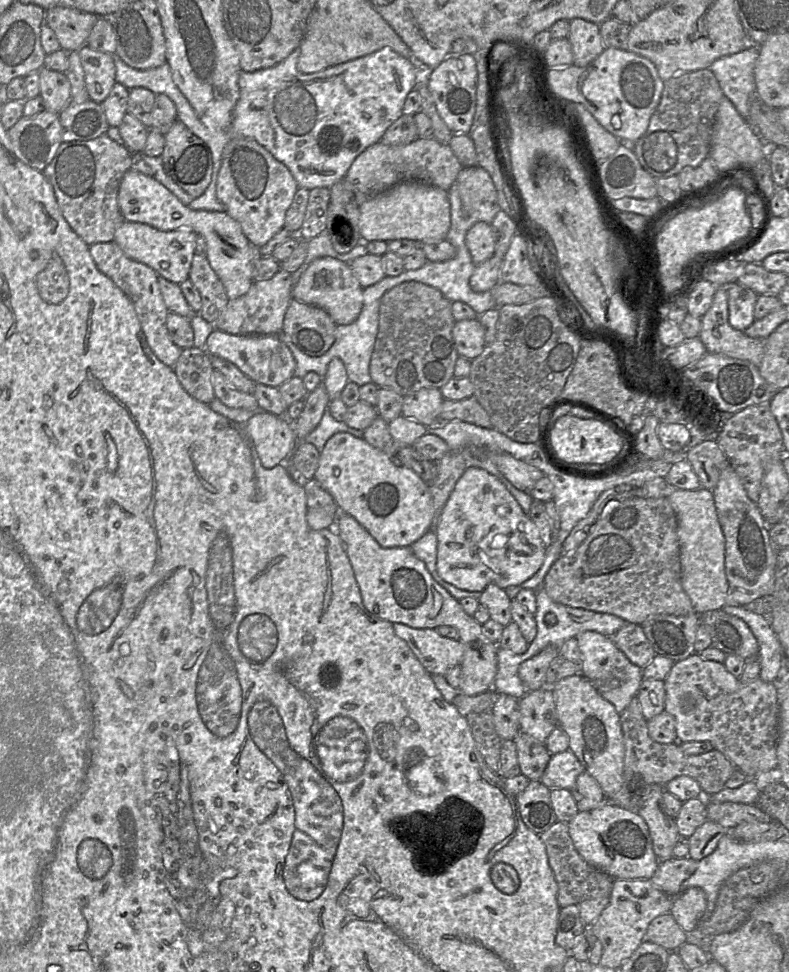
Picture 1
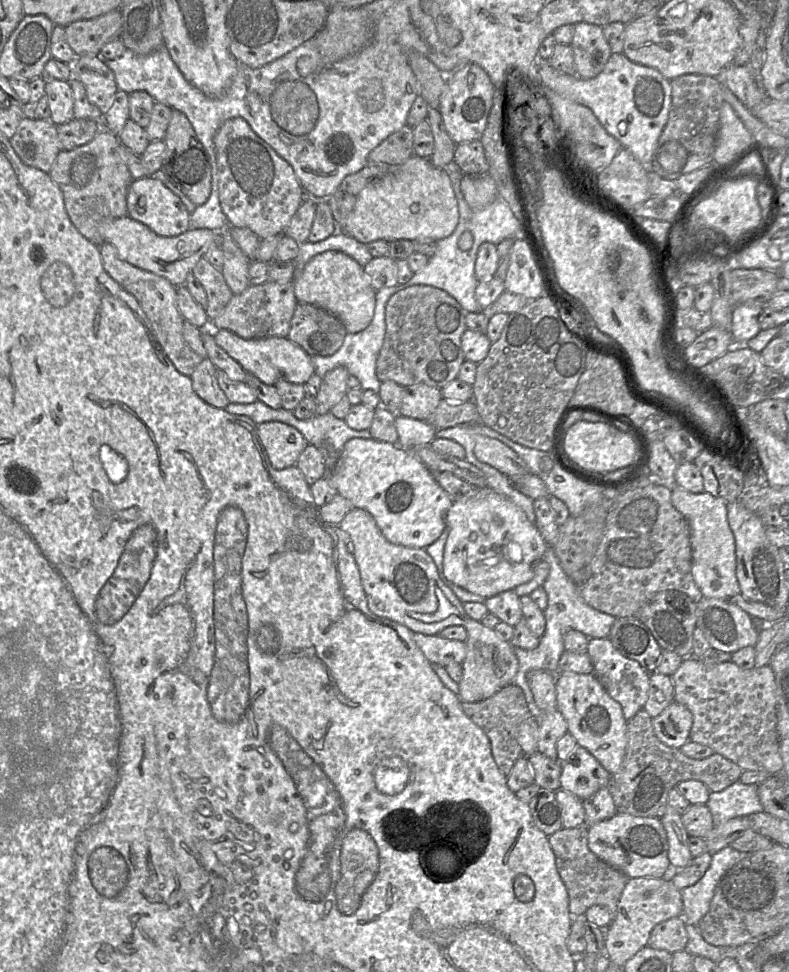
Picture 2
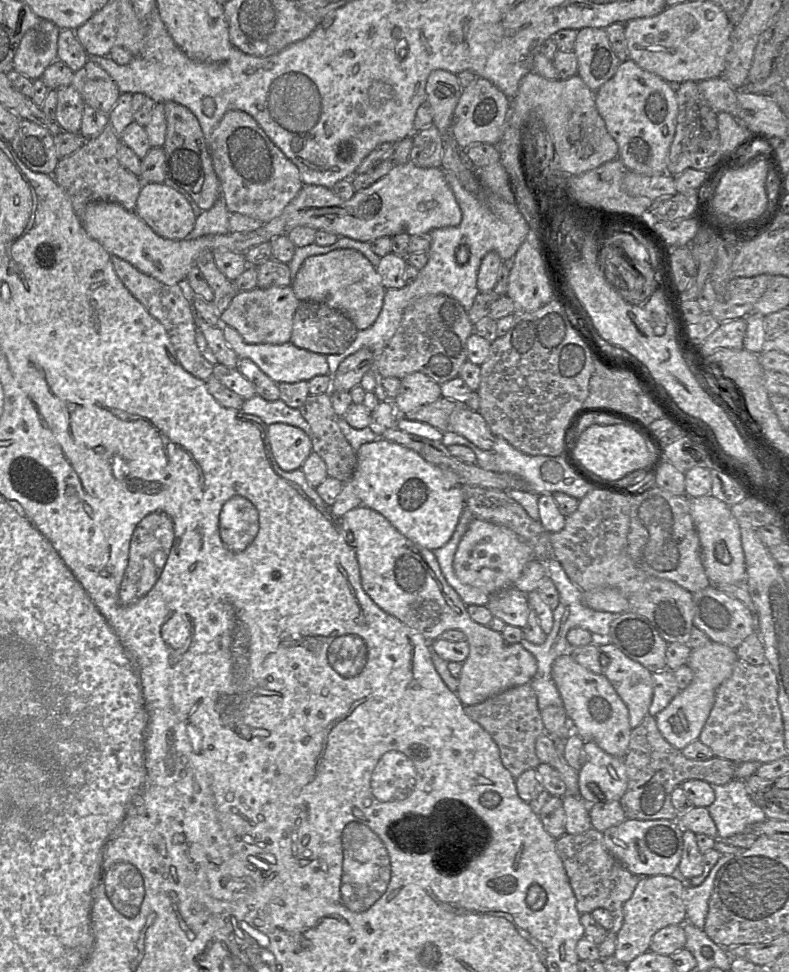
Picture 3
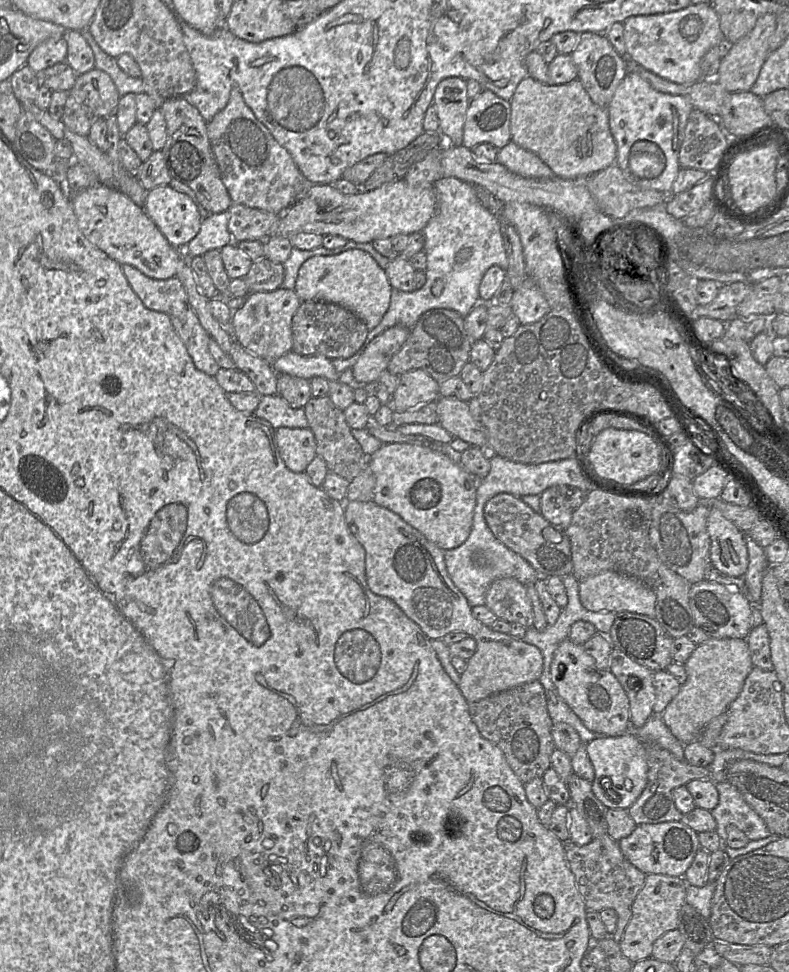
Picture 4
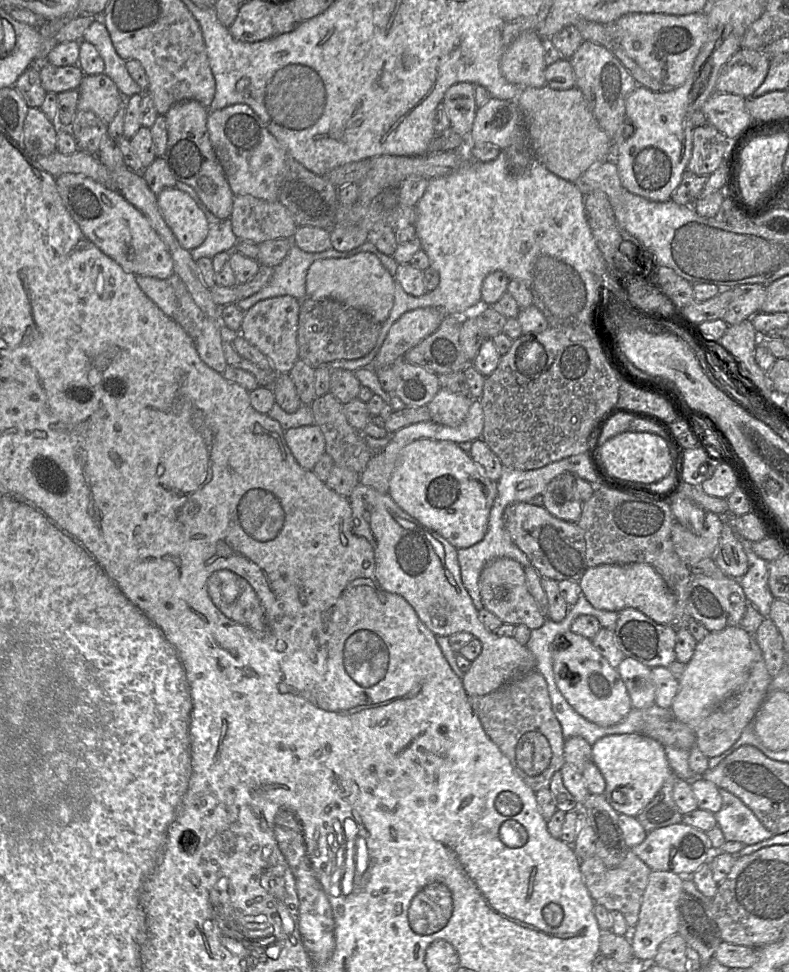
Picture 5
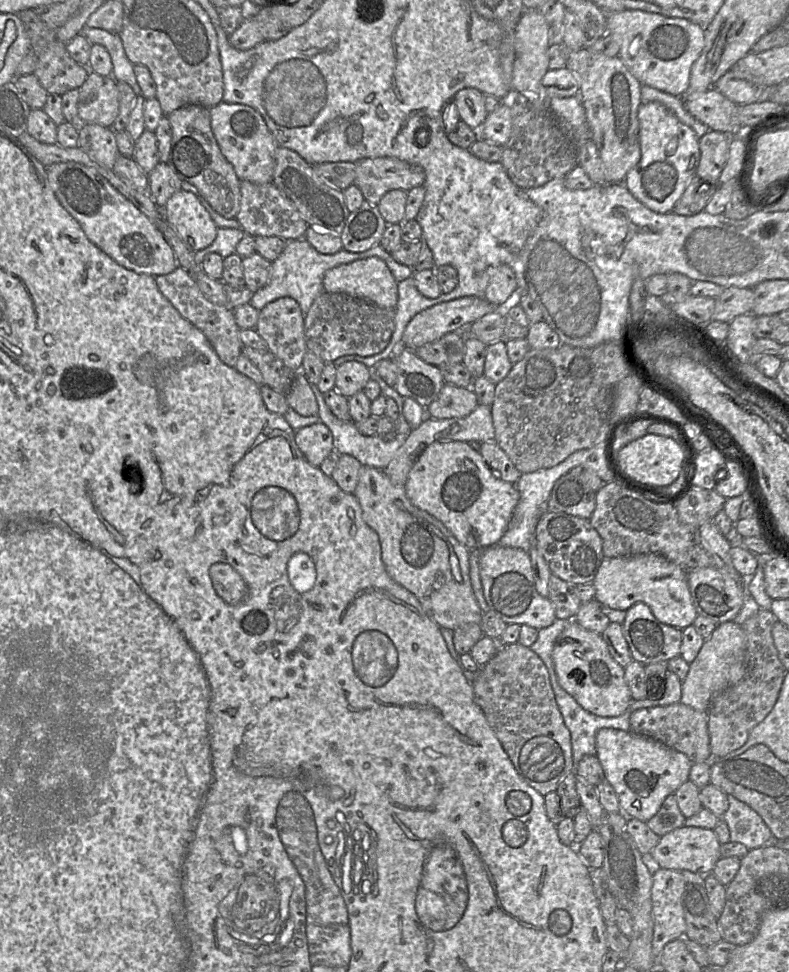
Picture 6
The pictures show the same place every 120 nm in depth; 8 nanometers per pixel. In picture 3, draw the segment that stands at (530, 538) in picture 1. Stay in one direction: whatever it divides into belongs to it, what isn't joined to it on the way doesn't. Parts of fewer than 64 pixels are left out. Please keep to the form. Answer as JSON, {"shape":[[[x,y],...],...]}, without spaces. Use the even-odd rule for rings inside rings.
{"shape":[[[474,518],[462,536],[453,559],[456,576],[463,584],[487,594],[513,586],[525,565],[534,559],[531,546],[511,529]]]}

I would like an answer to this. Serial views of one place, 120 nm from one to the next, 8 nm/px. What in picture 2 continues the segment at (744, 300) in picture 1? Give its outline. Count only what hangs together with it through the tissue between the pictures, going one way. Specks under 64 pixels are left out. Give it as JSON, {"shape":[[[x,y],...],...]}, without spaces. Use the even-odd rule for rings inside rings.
{"shape":[[[747,300],[732,310],[731,334],[736,345],[744,345],[760,331],[759,316],[766,303]]]}

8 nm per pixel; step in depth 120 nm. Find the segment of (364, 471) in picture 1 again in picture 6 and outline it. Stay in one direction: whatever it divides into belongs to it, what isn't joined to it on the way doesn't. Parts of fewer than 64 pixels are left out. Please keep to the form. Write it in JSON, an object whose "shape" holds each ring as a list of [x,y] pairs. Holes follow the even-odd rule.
{"shape":[[[433,442],[417,457],[404,489],[411,503],[437,518],[469,550],[497,545],[519,500],[515,485],[502,480],[467,442]]]}

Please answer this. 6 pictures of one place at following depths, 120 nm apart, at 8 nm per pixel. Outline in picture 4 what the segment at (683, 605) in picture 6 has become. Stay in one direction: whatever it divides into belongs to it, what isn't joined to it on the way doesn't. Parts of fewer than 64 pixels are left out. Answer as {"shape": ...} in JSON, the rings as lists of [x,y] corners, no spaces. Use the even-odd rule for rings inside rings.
{"shape":[[[606,571],[579,582],[579,599],[583,607],[592,612],[632,612],[655,616],[656,596],[641,580],[621,573]]]}

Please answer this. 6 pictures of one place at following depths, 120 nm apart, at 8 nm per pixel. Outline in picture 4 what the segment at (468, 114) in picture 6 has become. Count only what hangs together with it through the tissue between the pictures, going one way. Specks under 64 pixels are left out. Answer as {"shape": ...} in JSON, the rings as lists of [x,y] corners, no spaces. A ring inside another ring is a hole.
{"shape":[[[447,77],[436,87],[433,105],[439,119],[439,132],[449,145],[462,145],[469,101],[466,80],[463,78]]]}

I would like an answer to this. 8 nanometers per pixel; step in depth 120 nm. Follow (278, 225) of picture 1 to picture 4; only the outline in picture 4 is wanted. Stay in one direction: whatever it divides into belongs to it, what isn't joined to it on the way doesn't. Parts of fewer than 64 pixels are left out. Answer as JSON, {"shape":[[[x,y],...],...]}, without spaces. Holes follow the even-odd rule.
{"shape":[[[232,88],[226,107],[207,123],[207,135],[219,167],[222,182],[232,203],[278,215],[294,203],[296,184],[302,181],[303,175],[290,153],[275,140],[267,127],[256,118],[252,110],[246,105],[238,88]]]}

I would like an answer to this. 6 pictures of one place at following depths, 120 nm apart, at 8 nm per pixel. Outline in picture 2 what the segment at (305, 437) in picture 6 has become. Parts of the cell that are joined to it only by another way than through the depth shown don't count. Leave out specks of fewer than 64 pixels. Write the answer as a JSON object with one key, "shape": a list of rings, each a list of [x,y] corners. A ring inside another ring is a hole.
{"shape":[[[279,421],[258,424],[257,433],[276,470],[296,465],[300,454],[308,445],[298,429]]]}

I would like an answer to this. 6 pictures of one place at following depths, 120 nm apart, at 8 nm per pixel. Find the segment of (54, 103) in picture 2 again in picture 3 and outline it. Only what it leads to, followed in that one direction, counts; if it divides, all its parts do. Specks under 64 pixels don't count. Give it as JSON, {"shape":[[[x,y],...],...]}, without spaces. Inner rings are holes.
{"shape":[[[72,85],[57,91],[55,120],[67,132],[80,133],[85,103],[80,93]]]}

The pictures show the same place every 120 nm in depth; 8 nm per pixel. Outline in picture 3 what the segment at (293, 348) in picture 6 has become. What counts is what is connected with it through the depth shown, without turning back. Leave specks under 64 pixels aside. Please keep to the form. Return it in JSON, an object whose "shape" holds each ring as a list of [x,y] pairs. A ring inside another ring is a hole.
{"shape":[[[279,286],[270,288],[256,287],[249,291],[238,291],[227,309],[220,315],[220,324],[235,329],[247,344],[284,344],[290,341],[293,318],[300,304],[292,287]]]}

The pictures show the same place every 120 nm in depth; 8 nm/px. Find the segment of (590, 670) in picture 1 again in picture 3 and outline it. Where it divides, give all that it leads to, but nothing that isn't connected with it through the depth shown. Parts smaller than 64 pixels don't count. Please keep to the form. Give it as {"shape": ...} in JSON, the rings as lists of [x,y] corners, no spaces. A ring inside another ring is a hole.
{"shape":[[[611,643],[599,645],[604,675],[627,706],[629,725],[637,727],[648,715],[653,698],[652,673]]]}

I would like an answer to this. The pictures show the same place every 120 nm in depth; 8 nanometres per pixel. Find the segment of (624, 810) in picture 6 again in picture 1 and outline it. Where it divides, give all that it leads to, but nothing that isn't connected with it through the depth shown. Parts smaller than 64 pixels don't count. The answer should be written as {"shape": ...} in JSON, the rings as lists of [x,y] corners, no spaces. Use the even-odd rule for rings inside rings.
{"shape":[[[569,749],[551,755],[540,783],[551,789],[568,789],[574,786],[577,777],[585,768]]]}

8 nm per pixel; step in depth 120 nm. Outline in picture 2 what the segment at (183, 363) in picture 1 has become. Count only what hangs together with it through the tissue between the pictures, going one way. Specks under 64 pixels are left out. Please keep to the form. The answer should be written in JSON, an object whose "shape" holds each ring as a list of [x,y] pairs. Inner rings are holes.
{"shape":[[[203,358],[190,379],[194,391],[202,400],[211,406],[225,409],[230,402],[218,384],[216,370],[209,358]]]}

